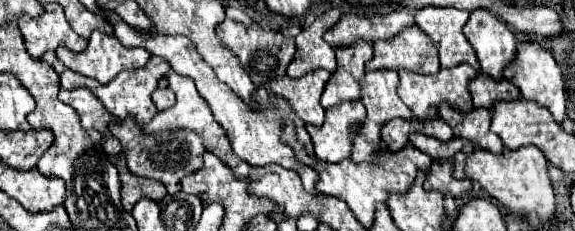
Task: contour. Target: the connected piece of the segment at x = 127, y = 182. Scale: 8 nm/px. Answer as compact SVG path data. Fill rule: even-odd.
M118 154L114 160L118 174L120 174L120 182L122 182L122 206L126 212L130 212L134 208L134 204L138 200L142 200L144 196L148 196L150 200L162 200L166 196L166 188L164 184L152 180L152 178L140 178L128 172L126 168L126 160L124 154Z

